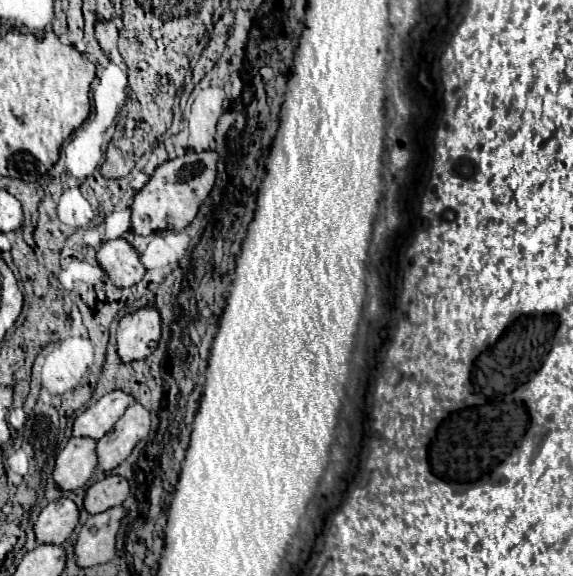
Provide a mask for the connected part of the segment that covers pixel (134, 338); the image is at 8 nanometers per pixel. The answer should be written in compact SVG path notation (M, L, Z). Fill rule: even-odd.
M154 305L142 307L120 319L118 325L118 355L124 363L148 357L162 333L162 317Z

